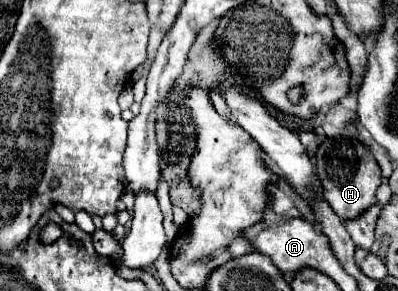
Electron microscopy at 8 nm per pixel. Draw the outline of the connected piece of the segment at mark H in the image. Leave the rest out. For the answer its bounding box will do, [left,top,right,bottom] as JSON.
[315,136,381,222]

